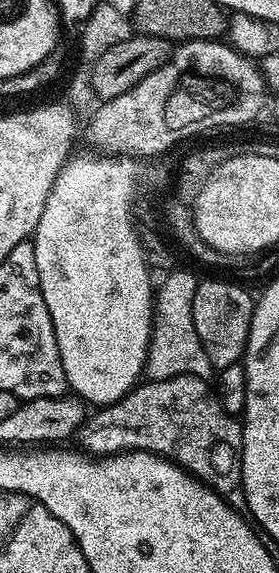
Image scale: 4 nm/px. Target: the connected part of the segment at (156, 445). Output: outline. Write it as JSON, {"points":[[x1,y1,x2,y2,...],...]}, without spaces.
{"points":[[195,376,146,380,131,388,116,403,99,407,97,412,98,416,91,415,80,429,81,447,87,453,101,458,116,452,155,452,201,478,219,494,239,491,242,483,242,425,220,406,215,389,207,381]]}

